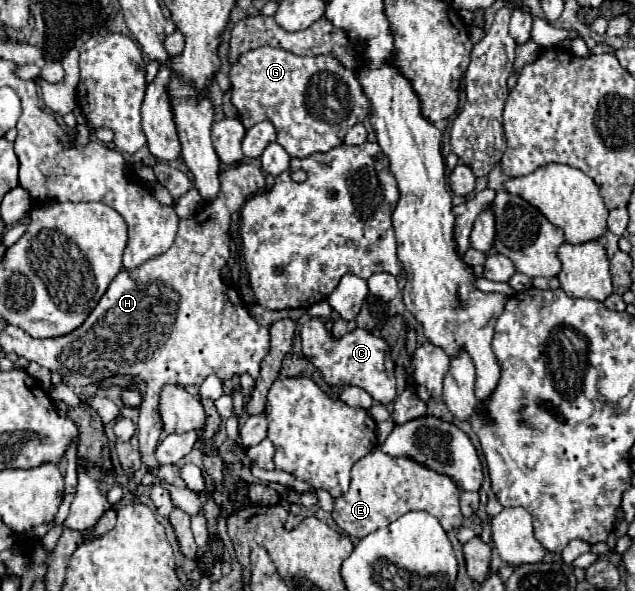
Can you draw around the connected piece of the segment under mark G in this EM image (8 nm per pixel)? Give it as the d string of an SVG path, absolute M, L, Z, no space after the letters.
M259 47L243 53L229 71L233 87L233 105L239 109L239 119L245 127L261 121L271 121L277 129L277 143L291 157L309 157L313 153L325 153L343 143L345 133L369 115L369 99L363 95L355 73L337 63L335 55L299 57L279 47Z

